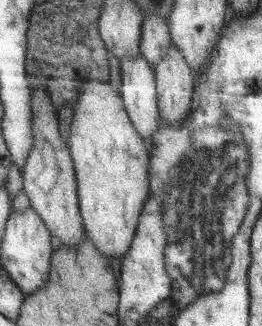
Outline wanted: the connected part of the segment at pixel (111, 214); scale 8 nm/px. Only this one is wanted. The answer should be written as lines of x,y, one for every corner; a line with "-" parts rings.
90,81
81,86
70,134
69,149
76,171
79,209
87,237
104,258
110,261
117,258
122,262
131,247
140,213
149,197
151,156
147,143
132,126
121,94
116,93
110,83
101,84
98,81

